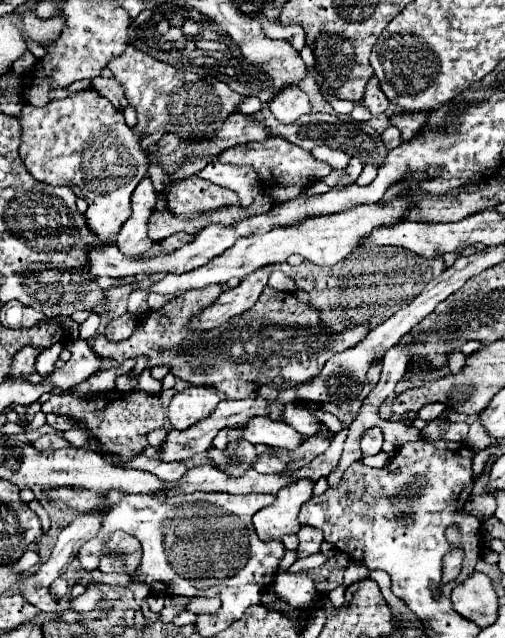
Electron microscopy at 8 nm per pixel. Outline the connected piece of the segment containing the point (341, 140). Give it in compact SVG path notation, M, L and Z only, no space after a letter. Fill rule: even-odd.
M262 105L262 109L258 113L254 113L254 117L258 121L262 121L270 129L272 135L284 137L290 143L304 147L306 151L312 151L318 145L328 145L330 149L340 149L344 153L350 153L350 157L358 157L362 163L376 165L376 167L382 167L382 163L388 155L388 149L386 149L386 145L384 145L384 141L382 141L382 137L376 129L372 129L370 125L364 125L364 123L350 121L346 117L328 119L328 115L324 115L324 113L308 113L308 115L300 117L300 121L284 125L280 121L276 121L276 117L272 117L272 111L268 109L268 105Z

